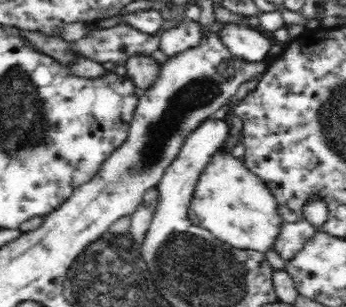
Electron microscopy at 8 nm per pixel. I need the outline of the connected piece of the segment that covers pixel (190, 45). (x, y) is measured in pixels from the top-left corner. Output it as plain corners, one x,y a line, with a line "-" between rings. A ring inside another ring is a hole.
187,20
160,32
159,49
166,57
174,58
180,53
198,47
203,41
198,22

